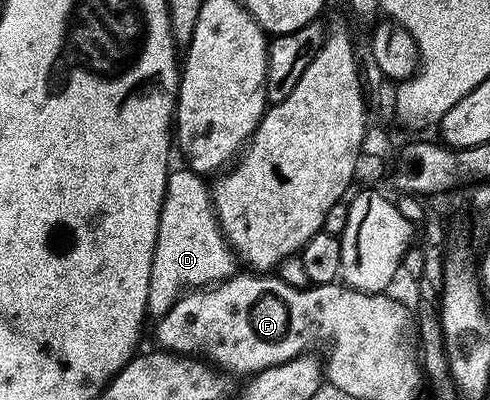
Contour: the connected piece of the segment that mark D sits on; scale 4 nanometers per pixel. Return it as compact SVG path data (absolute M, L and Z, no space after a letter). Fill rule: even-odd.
M187 168L173 169L168 176L163 210L159 214L158 236L150 266L150 283L147 289L147 308L151 317L159 318L170 310L184 291L204 288L233 277L238 270L235 255L220 230L212 208L211 191L205 179Z

